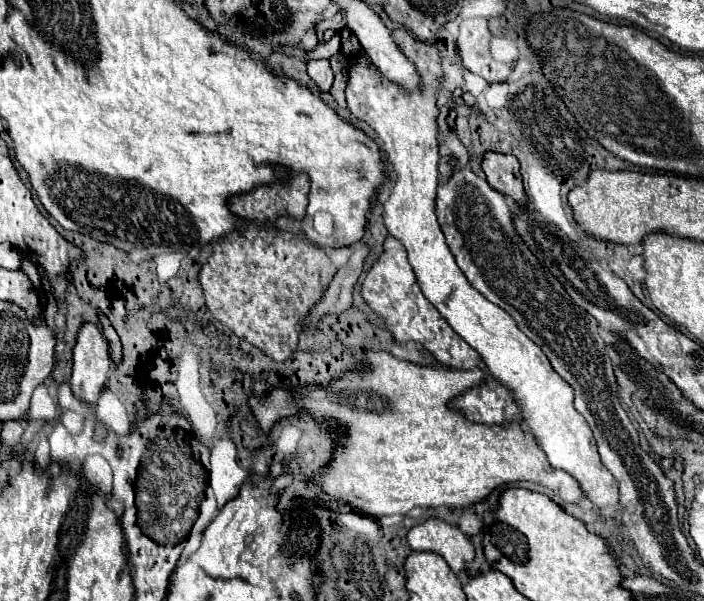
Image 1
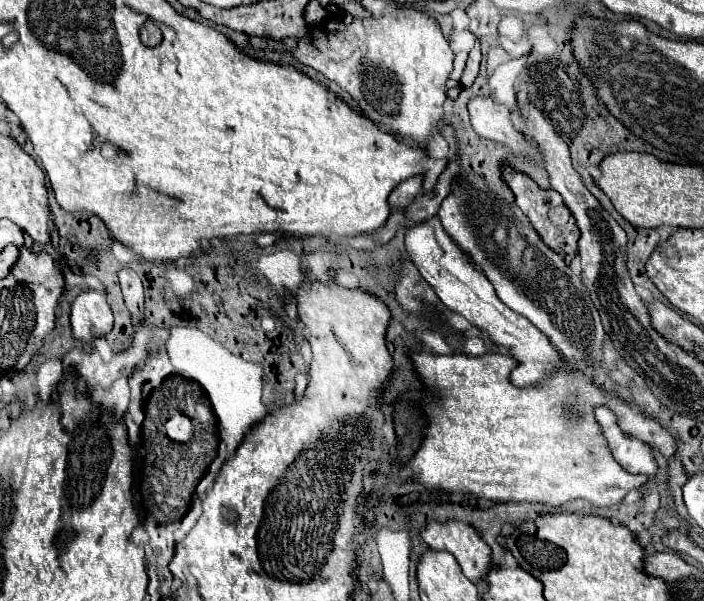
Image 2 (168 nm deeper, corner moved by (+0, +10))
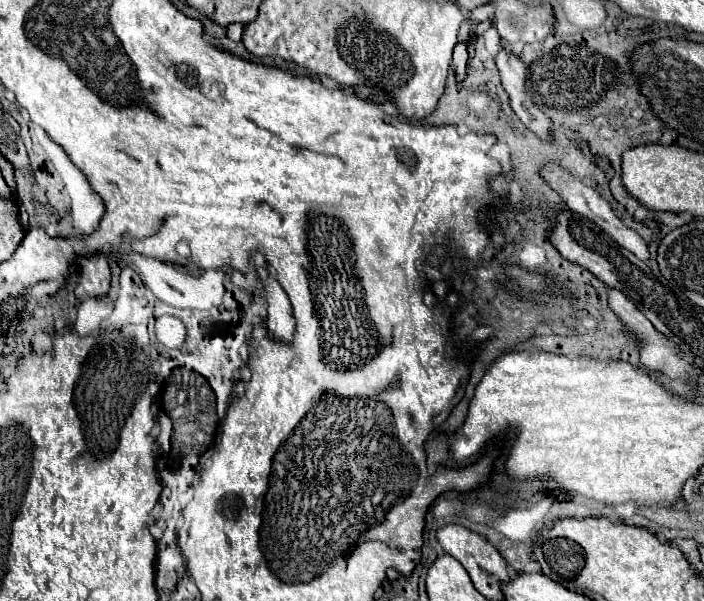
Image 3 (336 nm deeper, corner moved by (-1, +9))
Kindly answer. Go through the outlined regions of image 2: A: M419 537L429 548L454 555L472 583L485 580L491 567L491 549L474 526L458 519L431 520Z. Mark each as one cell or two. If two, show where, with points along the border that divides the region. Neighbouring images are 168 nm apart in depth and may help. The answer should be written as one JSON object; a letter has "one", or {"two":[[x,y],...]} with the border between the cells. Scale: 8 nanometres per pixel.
{"A":"one"}

